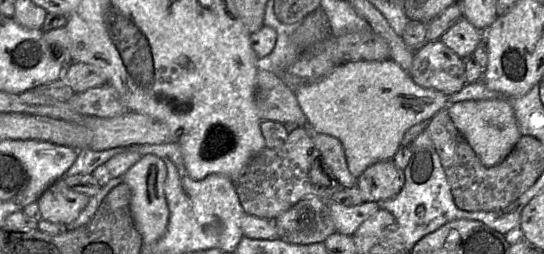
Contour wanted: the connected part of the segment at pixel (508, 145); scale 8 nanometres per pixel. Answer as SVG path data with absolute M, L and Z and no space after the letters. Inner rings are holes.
M508 99L456 102L450 104L447 111L457 129L486 167L504 161L522 136L513 106Z

